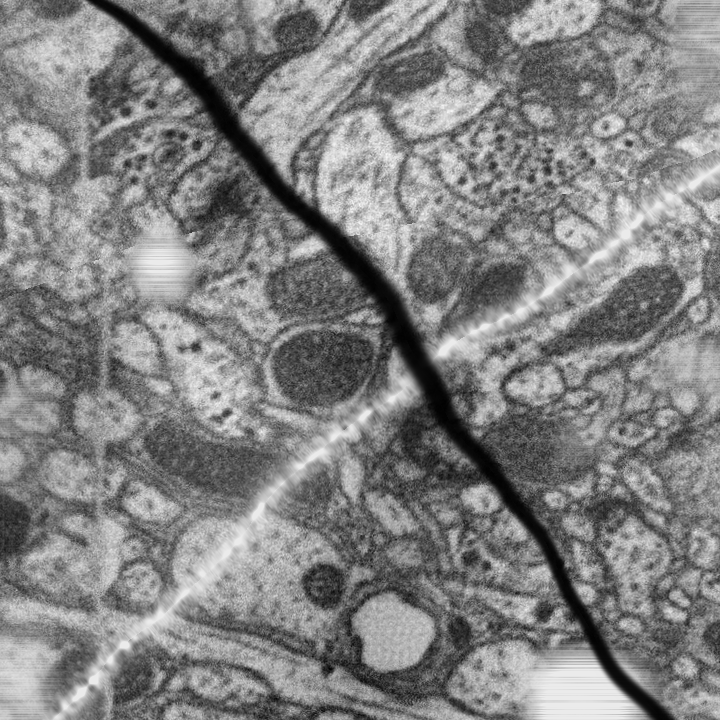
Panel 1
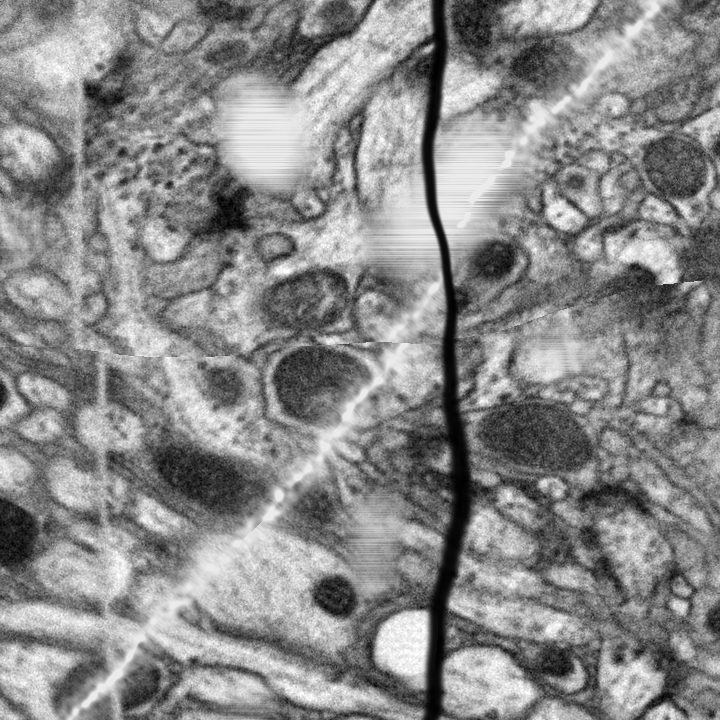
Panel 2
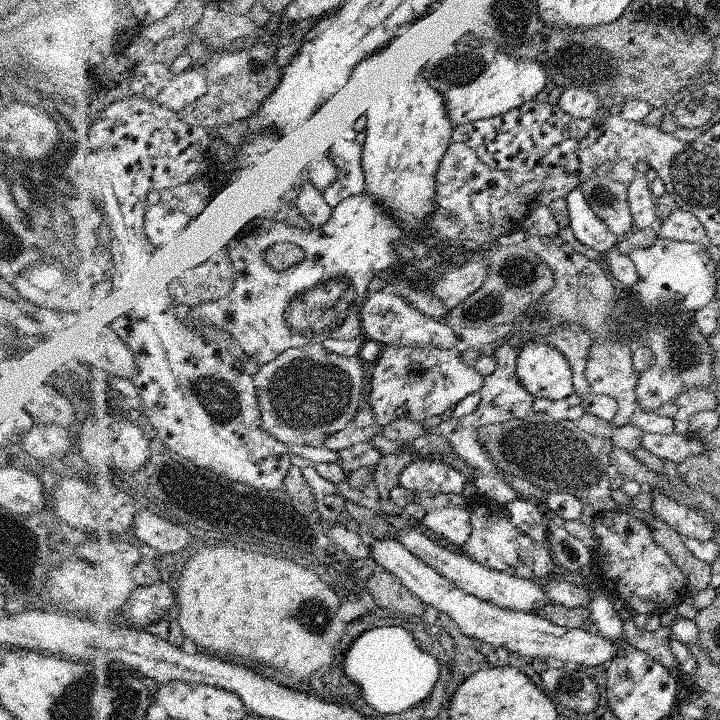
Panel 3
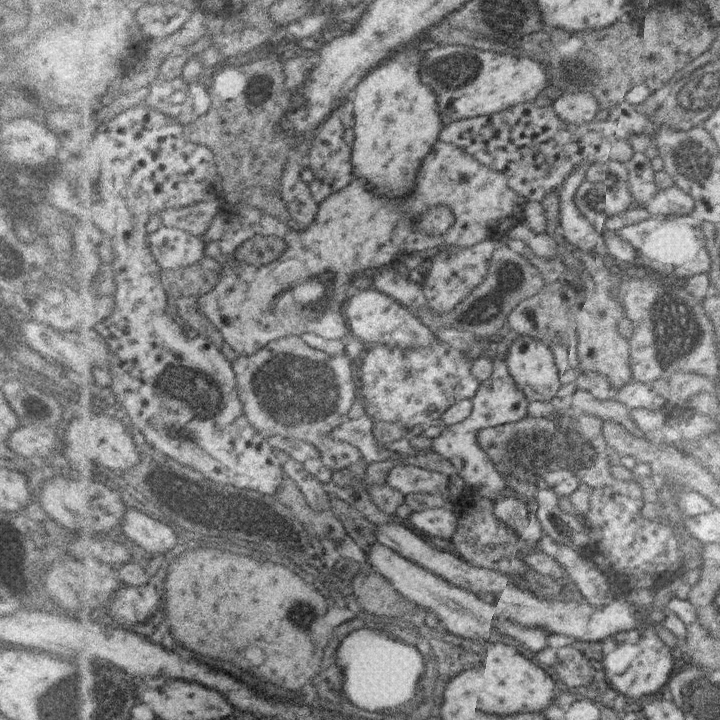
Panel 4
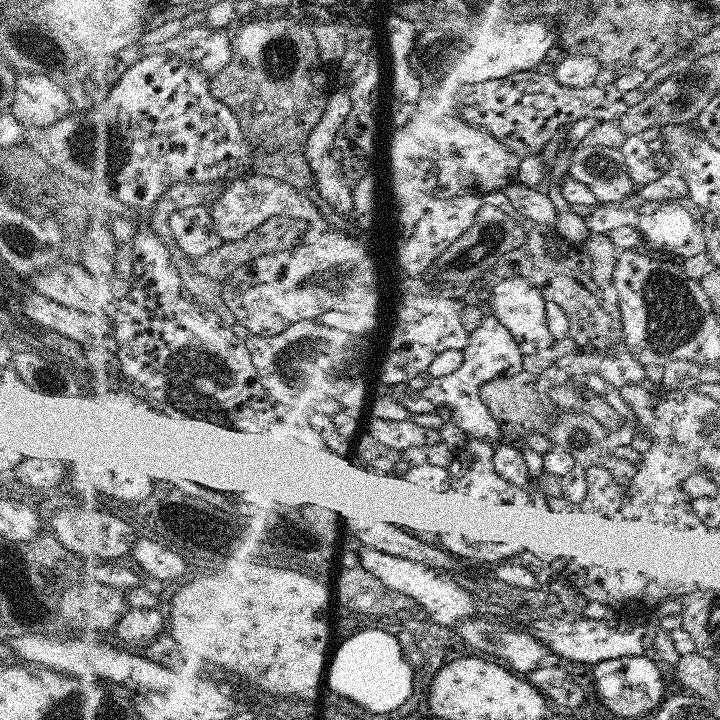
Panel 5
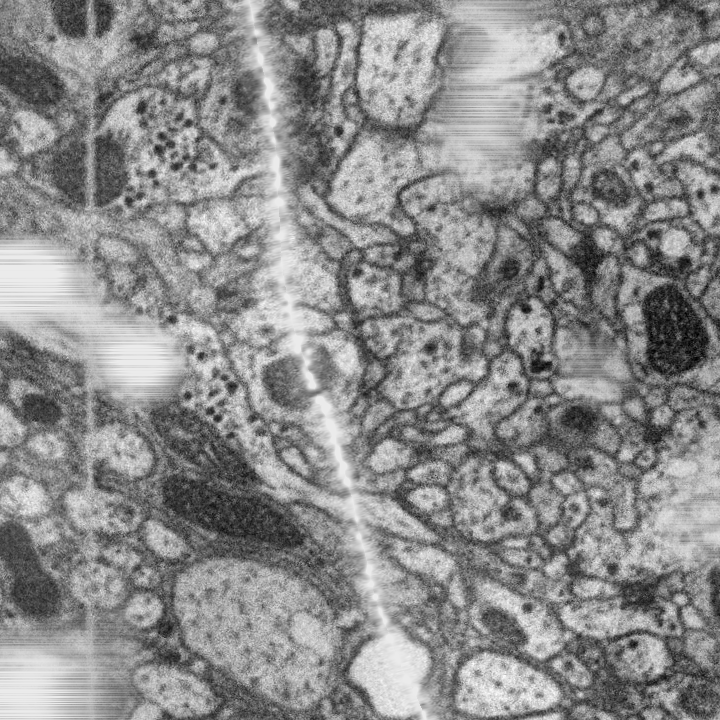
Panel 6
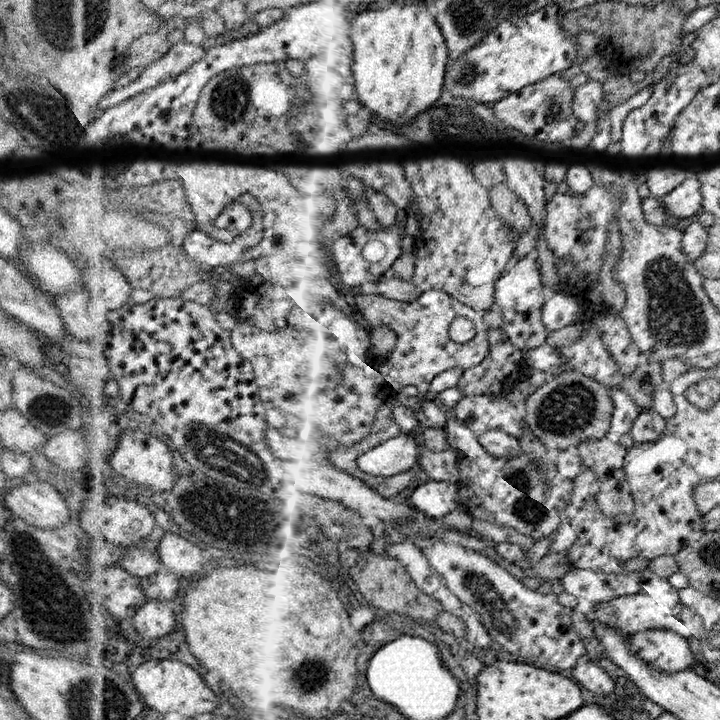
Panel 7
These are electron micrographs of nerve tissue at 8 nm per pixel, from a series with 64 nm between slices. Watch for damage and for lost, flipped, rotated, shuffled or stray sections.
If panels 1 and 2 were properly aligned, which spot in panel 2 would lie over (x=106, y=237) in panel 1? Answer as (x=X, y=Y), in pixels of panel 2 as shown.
(x=100, y=248)

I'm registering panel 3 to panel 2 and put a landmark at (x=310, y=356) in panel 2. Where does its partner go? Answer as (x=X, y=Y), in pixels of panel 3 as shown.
(x=300, y=367)

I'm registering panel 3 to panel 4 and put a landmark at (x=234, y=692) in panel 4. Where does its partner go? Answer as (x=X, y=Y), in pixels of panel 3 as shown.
(x=246, y=691)

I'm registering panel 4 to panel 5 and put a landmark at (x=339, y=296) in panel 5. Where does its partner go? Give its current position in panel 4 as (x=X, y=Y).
(x=309, y=314)

